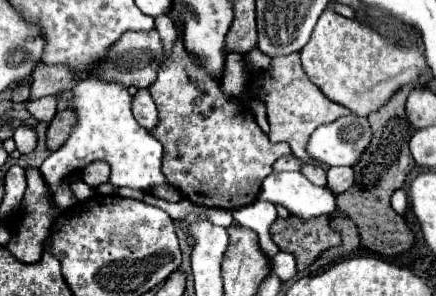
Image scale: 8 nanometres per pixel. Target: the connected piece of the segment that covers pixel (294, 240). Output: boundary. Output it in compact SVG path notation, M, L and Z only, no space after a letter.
M290 216L288 220L278 218L272 224L270 234L280 250L294 254L298 270L310 266L326 248L340 244L340 234L328 228L328 218L310 220L310 224L294 220L294 216Z

